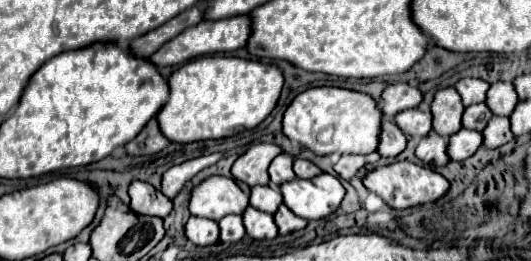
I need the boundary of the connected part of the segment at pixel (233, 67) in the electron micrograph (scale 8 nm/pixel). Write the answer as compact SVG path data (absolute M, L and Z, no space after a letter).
M223 55L193 59L169 77L171 95L157 115L159 127L175 143L231 137L265 121L275 109L283 85L283 71L273 63Z

